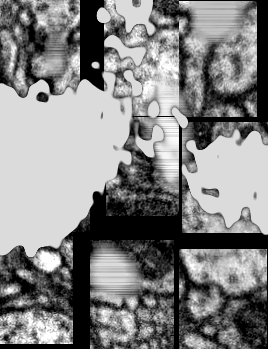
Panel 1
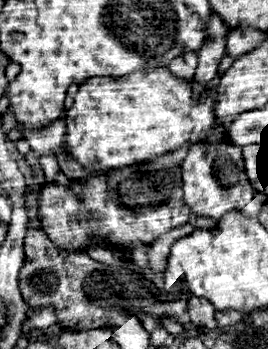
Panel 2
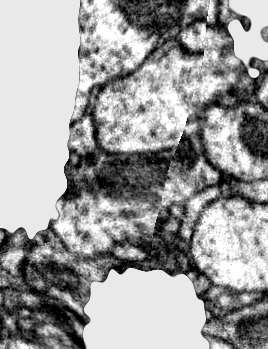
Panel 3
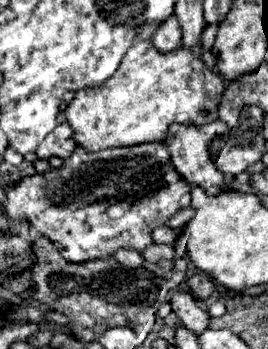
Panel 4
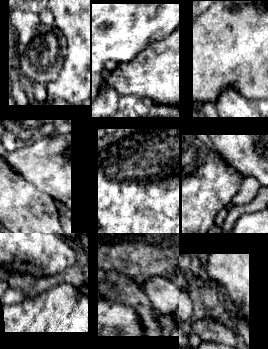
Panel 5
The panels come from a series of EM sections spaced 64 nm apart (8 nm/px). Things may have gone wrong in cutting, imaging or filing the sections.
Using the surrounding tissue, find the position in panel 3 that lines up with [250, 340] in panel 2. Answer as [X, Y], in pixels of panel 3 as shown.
[252, 319]

